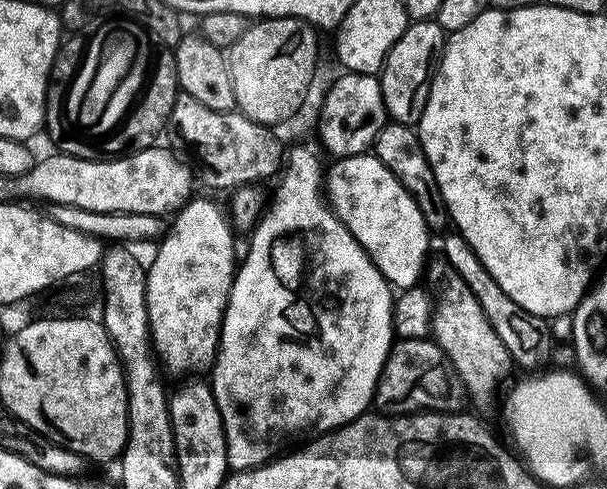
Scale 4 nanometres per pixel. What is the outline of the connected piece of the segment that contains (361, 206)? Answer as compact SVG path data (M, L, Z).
M374 153L344 155L334 162L325 175L325 198L332 211L367 250L392 288L416 286L427 259L429 228L415 198Z

